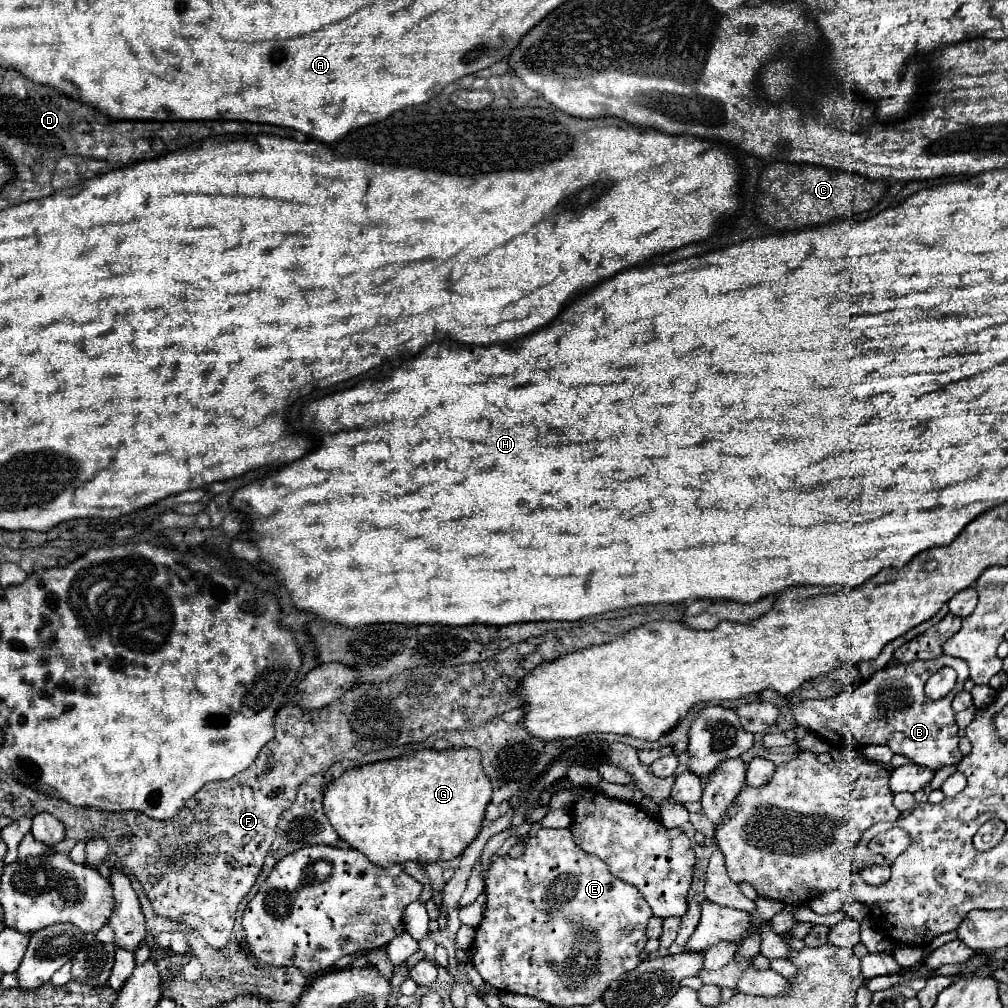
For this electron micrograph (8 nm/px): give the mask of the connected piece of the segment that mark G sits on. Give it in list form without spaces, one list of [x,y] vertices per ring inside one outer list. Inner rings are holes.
[[[464,747],[464,749],[446,749],[446,751],[434,751],[434,749],[422,749],[416,751],[414,757],[398,757],[398,759],[388,759],[388,761],[378,761],[374,765],[362,765],[360,769],[350,769],[346,773],[342,773],[338,779],[334,779],[326,791],[324,791],[324,813],[330,819],[332,827],[336,829],[336,833],[340,835],[342,841],[346,841],[352,849],[358,849],[360,853],[364,853],[372,863],[382,865],[382,867],[390,867],[394,863],[404,865],[406,861],[416,861],[422,865],[428,863],[440,863],[440,861],[452,861],[456,857],[462,855],[462,851],[476,839],[476,835],[482,829],[484,823],[484,815],[486,815],[486,805],[492,799],[492,781],[486,777],[484,769],[482,769],[482,761],[480,761],[480,751],[472,749],[472,747]]]

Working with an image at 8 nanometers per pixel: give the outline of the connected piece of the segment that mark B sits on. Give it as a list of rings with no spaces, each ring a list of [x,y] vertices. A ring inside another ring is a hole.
[[[942,655],[938,659],[932,659],[932,661],[910,661],[906,665],[896,665],[892,673],[874,673],[866,683],[862,683],[856,691],[852,693],[842,693],[842,695],[836,695],[832,699],[824,699],[824,701],[802,701],[794,707],[794,717],[796,717],[796,723],[810,729],[812,733],[824,737],[827,741],[832,743],[838,748],[860,748],[862,745],[888,745],[894,753],[900,753],[900,755],[906,755],[910,761],[918,763],[918,765],[924,765],[932,771],[940,769],[942,765],[950,765],[950,763],[958,763],[962,759],[962,753],[958,749],[958,726],[955,722],[955,715],[952,708],[952,697],[955,696],[955,691],[948,693],[944,699],[938,699],[938,701],[930,701],[926,699],[924,695],[924,683],[928,681],[928,677],[938,671],[940,667],[944,665],[950,665],[952,669],[956,669],[958,673],[958,683],[956,683],[956,689],[964,689],[964,681],[968,679],[968,663],[966,661],[960,661],[960,657],[948,657],[948,655]]]

